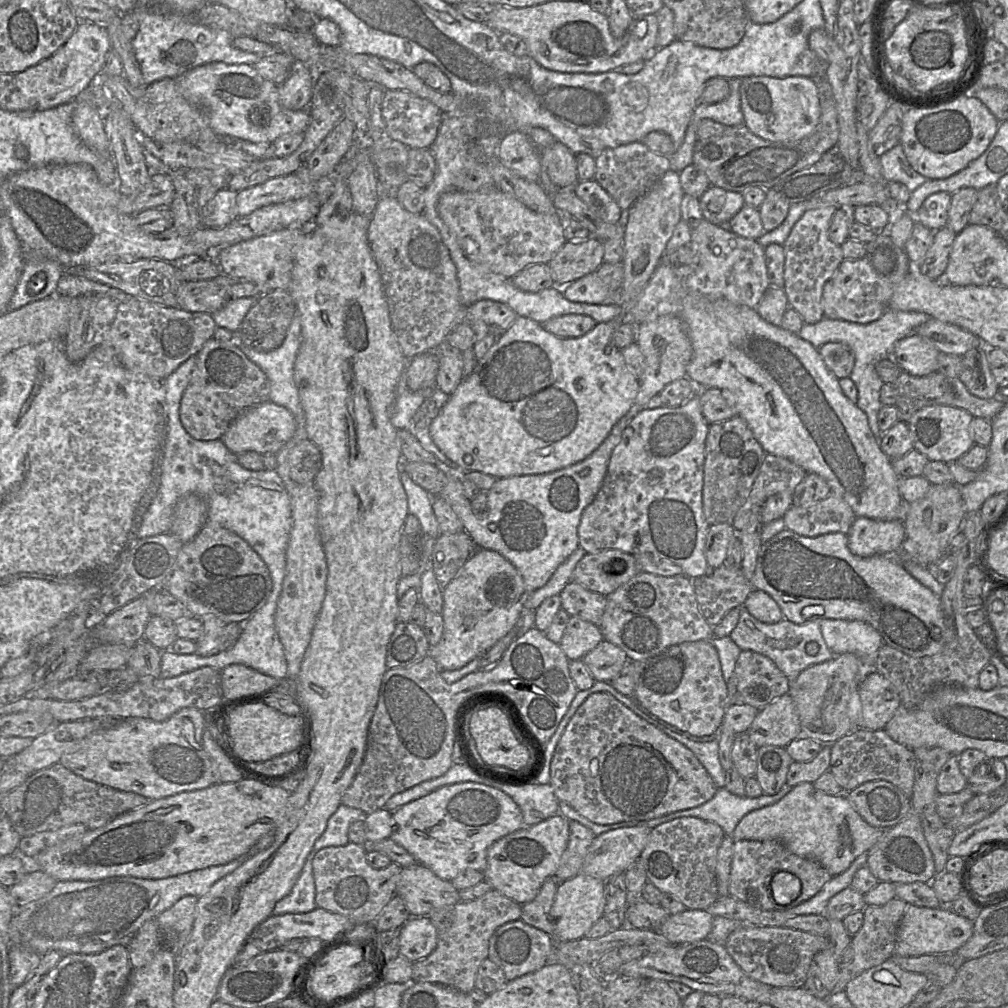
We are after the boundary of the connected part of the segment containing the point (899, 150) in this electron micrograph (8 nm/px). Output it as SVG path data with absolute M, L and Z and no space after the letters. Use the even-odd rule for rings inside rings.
M897 144L880 157L882 176L885 182L900 182L912 193L928 180L916 172L907 161L903 147Z

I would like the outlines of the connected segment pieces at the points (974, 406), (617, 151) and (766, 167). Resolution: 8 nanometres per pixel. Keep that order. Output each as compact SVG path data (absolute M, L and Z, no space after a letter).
M902 371L893 385L896 389L895 407L899 411L900 421L904 422L907 422L919 409L933 405L958 407L973 417L990 421L1004 406L1004 403L995 400L995 398L982 399L970 394L959 378L949 378L936 371L922 377L911 376Z
M631 142L608 148L595 158L595 176L603 189L621 209L629 209L670 169L670 157L652 152L642 142Z
M826 78L811 79L817 84L821 116L810 135L794 142L772 142L753 134L745 124L727 126L721 136L697 140L692 164L707 175L712 186L742 194L750 187L767 191L782 179L816 163L824 153L837 145L839 125L830 83Z

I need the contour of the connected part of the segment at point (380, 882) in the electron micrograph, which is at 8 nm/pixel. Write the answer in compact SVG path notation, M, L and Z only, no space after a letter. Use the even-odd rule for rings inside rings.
M348 843L319 850L312 862L317 906L344 915L355 925L375 921L396 895L402 870L397 863L392 863L384 869L374 869L368 864L366 855L367 851L362 845Z

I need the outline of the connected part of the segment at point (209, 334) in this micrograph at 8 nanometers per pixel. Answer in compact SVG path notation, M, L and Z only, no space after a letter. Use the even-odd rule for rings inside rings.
M132 297L118 305L114 321L99 335L97 344L110 347L128 371L165 379L190 356L196 355L214 337L216 328L216 322L206 312L190 312Z

